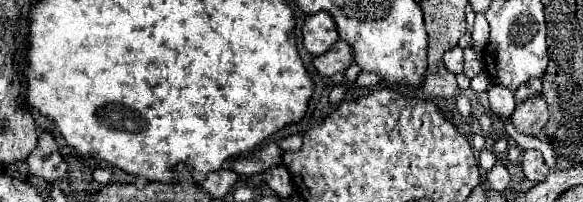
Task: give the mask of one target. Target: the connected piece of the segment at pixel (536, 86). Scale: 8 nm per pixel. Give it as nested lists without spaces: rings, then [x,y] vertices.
[[[532,78],[526,84],[518,86],[518,90],[514,92],[514,98],[516,98],[516,102],[522,102],[522,100],[526,100],[526,96],[538,96],[538,92],[542,92],[542,82],[540,82],[540,78]]]

